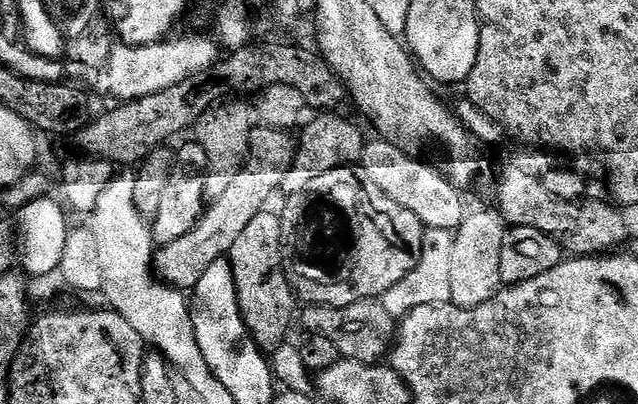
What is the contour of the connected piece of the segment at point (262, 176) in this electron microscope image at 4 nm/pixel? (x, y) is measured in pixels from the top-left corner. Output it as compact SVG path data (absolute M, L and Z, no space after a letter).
M263 125L255 126L250 135L250 149L248 150L247 160L243 165L243 169L234 178L226 189L220 191L215 197L216 199L209 202L205 208L205 213L199 221L199 225L192 229L190 233L186 233L183 237L178 237L177 241L163 244L153 256L153 270L157 278L161 282L173 286L176 290L192 291L195 290L198 281L202 279L210 265L214 261L225 258L227 253L234 247L234 243L238 241L240 234L254 221L254 218L261 211L267 208L268 202L274 191L278 191L284 182L284 173L292 167L293 161L296 159L297 142L295 138L287 131L270 129Z

